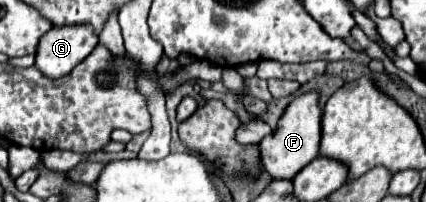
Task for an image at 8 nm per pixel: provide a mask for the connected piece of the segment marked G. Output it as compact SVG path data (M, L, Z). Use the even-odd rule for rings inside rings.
M87 23L51 27L39 41L35 55L35 67L51 77L59 79L79 65L99 43L95 29Z

